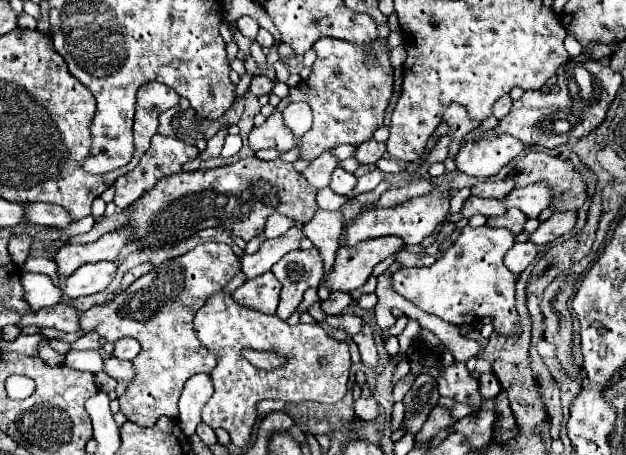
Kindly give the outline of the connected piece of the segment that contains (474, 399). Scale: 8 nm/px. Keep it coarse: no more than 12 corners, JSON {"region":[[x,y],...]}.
{"region":[[463,362],[443,368],[439,394],[479,408],[479,382]]}

